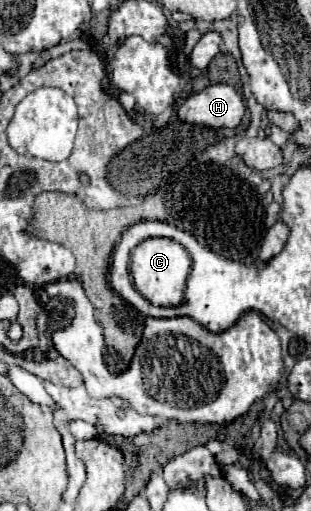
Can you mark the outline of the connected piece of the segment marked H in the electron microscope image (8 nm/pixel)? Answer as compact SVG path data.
M207 86L203 92L189 96L179 108L181 120L207 128L235 128L243 114L243 98L231 86Z

